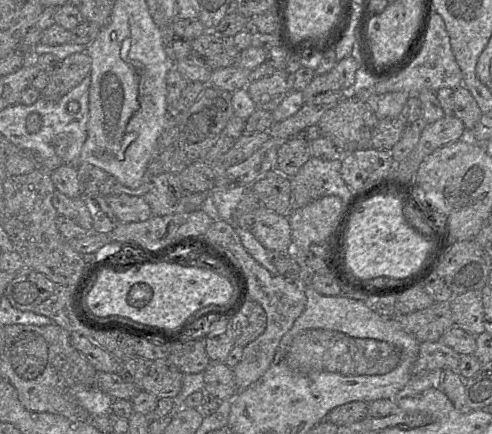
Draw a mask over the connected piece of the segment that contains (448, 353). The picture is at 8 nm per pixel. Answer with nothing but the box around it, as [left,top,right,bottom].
[412,341,461,376]

